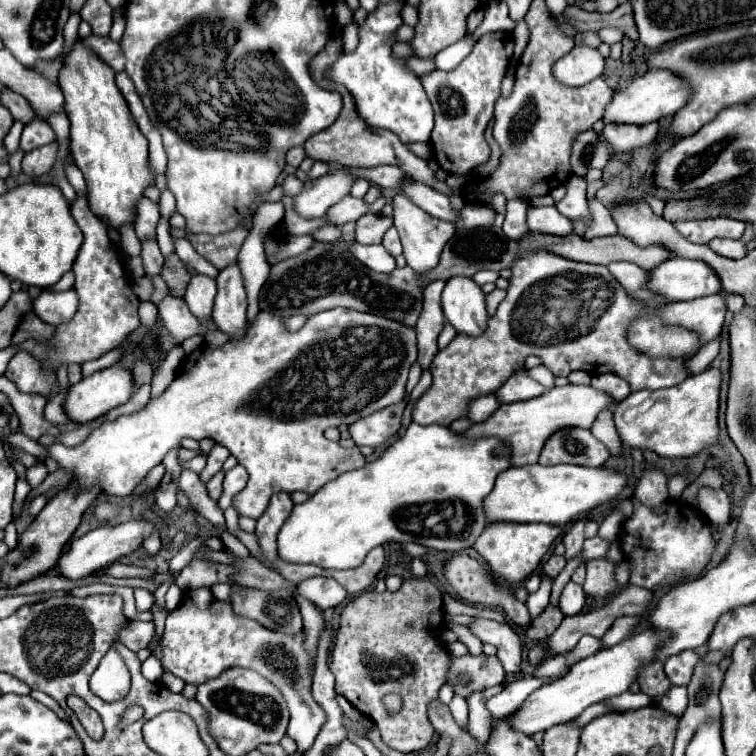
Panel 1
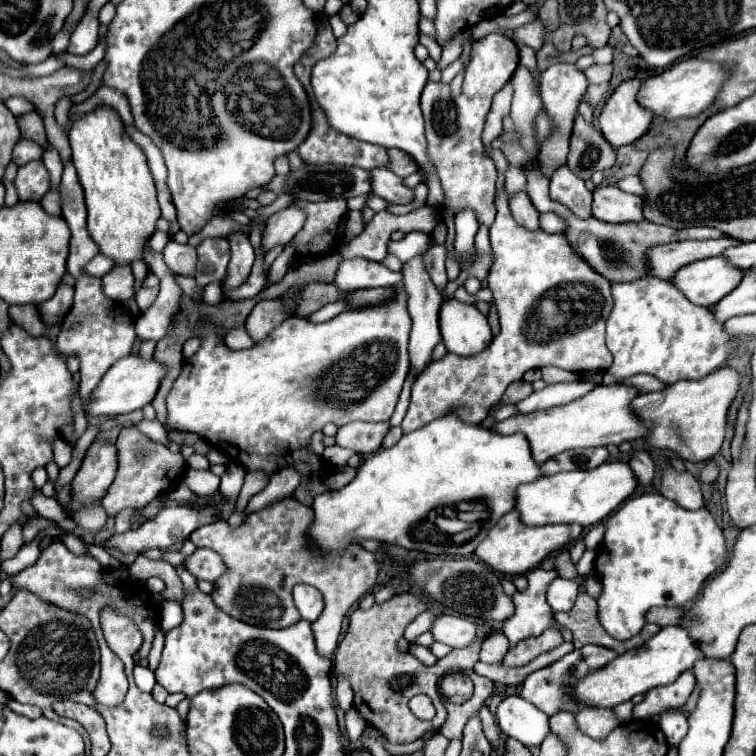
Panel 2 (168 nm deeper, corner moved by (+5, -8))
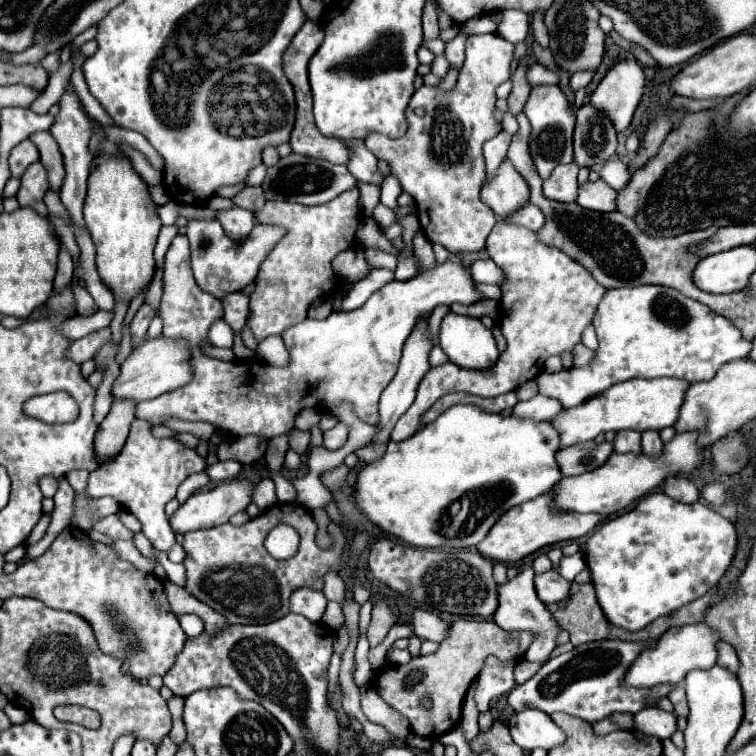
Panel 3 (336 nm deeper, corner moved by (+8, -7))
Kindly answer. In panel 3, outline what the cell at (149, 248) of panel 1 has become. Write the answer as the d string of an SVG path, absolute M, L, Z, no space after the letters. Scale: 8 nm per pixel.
M143 303L141 309L135 313L133 321L131 321L131 335L133 335L133 347L137 347L139 343L145 341L145 333L147 327L151 323L151 319L155 317L155 309L149 303Z

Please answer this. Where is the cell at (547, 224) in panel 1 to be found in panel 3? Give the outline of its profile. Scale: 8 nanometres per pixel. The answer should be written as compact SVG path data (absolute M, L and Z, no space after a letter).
M505 159L493 181L485 181L481 199L493 209L497 217L509 217L529 201L529 187L525 179Z

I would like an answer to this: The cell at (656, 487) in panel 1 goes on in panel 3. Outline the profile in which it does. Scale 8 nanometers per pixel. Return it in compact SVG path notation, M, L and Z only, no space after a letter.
M619 431L613 443L617 453L641 453L641 433L639 431Z

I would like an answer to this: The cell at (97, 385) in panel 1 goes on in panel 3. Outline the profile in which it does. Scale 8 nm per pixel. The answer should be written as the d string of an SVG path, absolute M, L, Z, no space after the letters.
M147 339L139 347L131 351L131 355L123 361L121 371L113 383L113 399L131 399L141 403L145 399L159 397L175 387L181 387L191 381L191 367L189 367L189 349L183 341L173 339Z

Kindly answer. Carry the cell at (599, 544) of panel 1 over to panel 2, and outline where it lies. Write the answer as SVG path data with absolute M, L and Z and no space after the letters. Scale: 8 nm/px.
M560 552L560 554L554 558L554 568L556 568L556 572L558 572L562 578L576 578L576 576L578 576L568 552Z

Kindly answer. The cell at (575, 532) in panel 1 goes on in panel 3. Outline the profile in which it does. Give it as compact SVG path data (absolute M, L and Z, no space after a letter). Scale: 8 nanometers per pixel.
M525 569L521 571L515 579L507 581L505 585L499 585L497 587L497 593L499 593L499 607L493 615L493 621L505 629L505 631L529 631L535 635L531 647L529 647L529 653L525 653L525 659L527 661L541 661L545 663L549 659L549 653L555 649L555 639L561 631L559 623L555 621L555 617L551 615L551 611L547 609L545 603L539 601L537 593L535 593L535 585L533 585L533 569Z

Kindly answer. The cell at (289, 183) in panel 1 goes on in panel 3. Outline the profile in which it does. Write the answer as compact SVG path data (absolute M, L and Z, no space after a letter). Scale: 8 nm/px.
M245 187L243 191L239 191L235 197L233 197L235 205L241 207L241 209L247 209L247 211L253 211L257 213L259 209L263 209L265 205L265 195L263 195L263 189L261 187Z

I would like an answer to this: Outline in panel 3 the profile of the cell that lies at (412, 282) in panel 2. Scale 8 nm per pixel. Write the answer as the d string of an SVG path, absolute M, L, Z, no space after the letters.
M423 321L423 323L419 323L419 327L415 327L415 331L411 333L411 337L407 339L407 343L403 347L403 357L401 357L401 363L399 363L397 375L393 377L393 381L387 385L387 389L381 395L381 401L379 401L379 415L381 415L381 419L379 419L379 433L375 435L373 441L389 441L391 427L397 423L397 419L413 403L417 385L423 379L423 375L429 371L429 367L431 367L429 365L429 353L431 353L431 349L433 349L433 339L431 339L427 321Z

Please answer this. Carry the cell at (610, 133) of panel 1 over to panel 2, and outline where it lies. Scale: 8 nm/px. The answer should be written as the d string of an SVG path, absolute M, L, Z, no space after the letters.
M638 78L622 82L606 100L602 112L596 118L600 132L614 148L632 144L650 128L652 112L646 112L646 108L642 108L636 98L640 86L642 80Z

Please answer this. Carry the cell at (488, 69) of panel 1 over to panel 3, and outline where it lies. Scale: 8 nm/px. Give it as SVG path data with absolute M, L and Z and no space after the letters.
M471 35L467 39L465 51L465 63L451 91L441 91L433 85L421 85L415 91L407 107L407 119L411 121L411 129L405 137L383 139L383 135L367 135L365 139L365 147L375 157L385 159L391 165L391 173L401 181L403 191L415 199L417 217L427 239L431 243L441 243L451 253L481 251L493 225L497 223L497 217L491 211L491 207L481 201L481 187L485 183L485 159L481 153L481 145L501 131L501 125L493 117L495 89L509 79L515 45L499 35Z

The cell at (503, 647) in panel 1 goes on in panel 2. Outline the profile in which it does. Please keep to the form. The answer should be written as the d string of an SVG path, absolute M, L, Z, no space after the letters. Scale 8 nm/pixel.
M452 614L436 616L430 632L436 642L448 644L452 648L464 648L476 640L476 624Z

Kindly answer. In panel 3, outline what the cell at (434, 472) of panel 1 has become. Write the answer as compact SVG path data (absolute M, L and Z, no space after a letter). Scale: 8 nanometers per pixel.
M455 405L451 407L447 413L439 415L439 419L435 419L433 423L429 423L427 427L421 427L415 435L411 435L405 441L389 441L387 451L375 459L373 463L365 463L359 473L357 473L357 483L355 489L351 493L351 501L355 503L355 507L373 523L377 525L383 533L401 539L403 543L411 545L411 547L419 547L419 549L469 549L475 547L477 543L481 543L481 539L485 539L485 535L489 533L489 529L497 523L497 519L507 513L511 507L521 505L525 501L531 501L543 493L547 493L555 481L559 481L563 475L555 463L555 453L559 449L559 437L557 431L547 423L537 423L537 421L525 421L525 419L515 419L515 417L503 417L503 415L491 415L481 411L475 405Z

